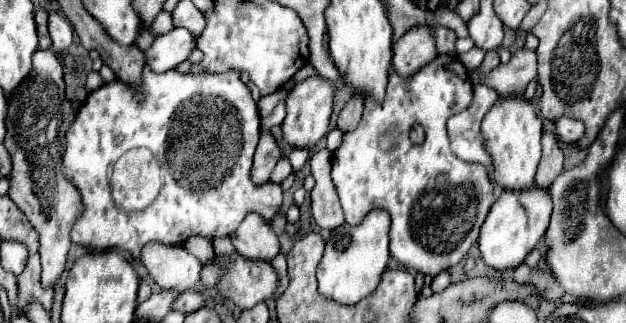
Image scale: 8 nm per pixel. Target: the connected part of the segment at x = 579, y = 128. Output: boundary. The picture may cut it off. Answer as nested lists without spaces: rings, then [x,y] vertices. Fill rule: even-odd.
[[[559,117],[555,121],[555,133],[567,141],[567,143],[575,143],[581,139],[583,135],[583,123],[579,119],[571,119],[571,117]]]

